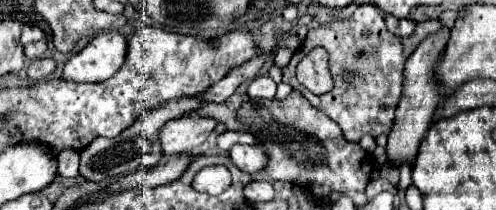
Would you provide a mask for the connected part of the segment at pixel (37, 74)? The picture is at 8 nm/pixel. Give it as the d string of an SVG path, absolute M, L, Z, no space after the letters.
M40 58L40 60L34 60L30 64L28 78L30 80L44 80L50 74L54 74L54 70L56 70L56 62L52 58Z

